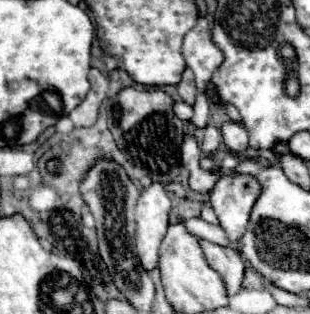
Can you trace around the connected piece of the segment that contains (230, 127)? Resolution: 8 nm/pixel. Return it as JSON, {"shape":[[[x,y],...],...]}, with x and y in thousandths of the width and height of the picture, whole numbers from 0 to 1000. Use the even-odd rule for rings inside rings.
{"shape":[[[732,389],[713,408],[719,452],[745,484],[784,484],[797,471],[797,414],[765,389]]]}

